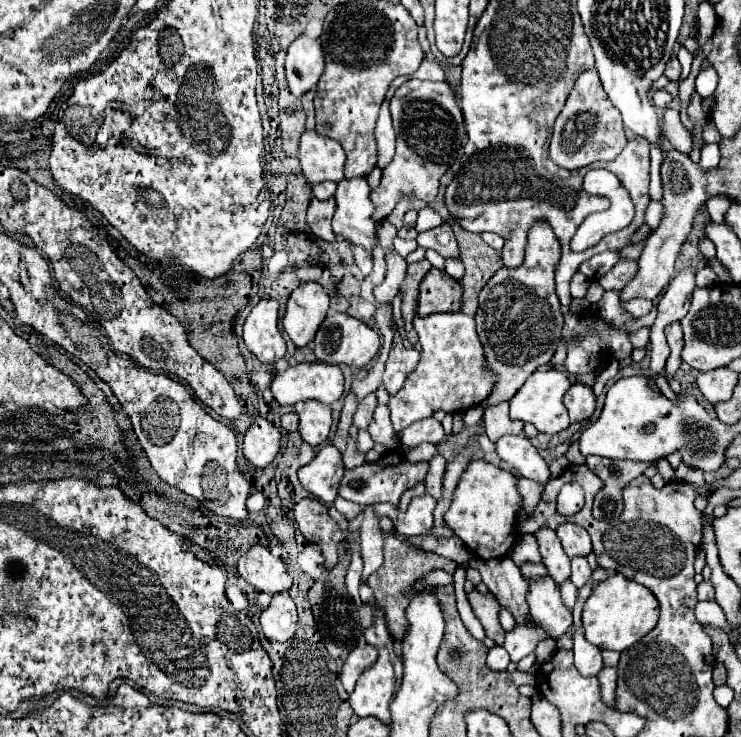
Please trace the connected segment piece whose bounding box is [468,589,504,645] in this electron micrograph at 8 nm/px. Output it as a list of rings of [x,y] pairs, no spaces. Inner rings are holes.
[[[474,589],[472,593],[468,593],[468,601],[472,605],[474,615],[480,619],[480,623],[482,623],[482,627],[486,631],[486,637],[496,641],[496,645],[502,645],[504,643],[504,629],[502,629],[500,619],[498,619],[500,605],[498,605],[496,597],[492,597],[492,593],[480,595]]]

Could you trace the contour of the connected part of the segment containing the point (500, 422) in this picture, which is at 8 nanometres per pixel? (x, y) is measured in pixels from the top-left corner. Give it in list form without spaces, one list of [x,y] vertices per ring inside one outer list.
[[[508,403],[486,407],[484,409],[484,425],[486,425],[488,439],[494,441],[494,443],[502,435],[508,435],[508,433],[524,433],[524,423],[512,421],[508,417]]]

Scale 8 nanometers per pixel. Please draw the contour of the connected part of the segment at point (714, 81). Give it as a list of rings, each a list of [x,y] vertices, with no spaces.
[[[712,67],[706,69],[706,71],[702,71],[702,73],[696,77],[696,91],[698,91],[704,99],[714,95],[716,85],[718,85],[718,73],[716,73]]]

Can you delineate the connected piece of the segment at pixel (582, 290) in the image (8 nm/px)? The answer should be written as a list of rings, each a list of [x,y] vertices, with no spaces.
[[[576,273],[570,282],[570,294],[572,298],[584,298],[588,287],[590,287],[590,279],[586,275],[582,275],[582,273]]]

